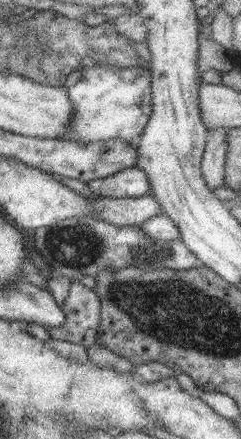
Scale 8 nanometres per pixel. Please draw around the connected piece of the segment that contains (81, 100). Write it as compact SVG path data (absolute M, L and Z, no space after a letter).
M94 62L90 67L82 66L79 69L82 73L80 79L67 90L68 99L72 102L73 116L70 118L68 130L56 139L82 143L120 139L124 143L135 144L151 114L151 72L149 69L141 66L123 69L100 62Z

